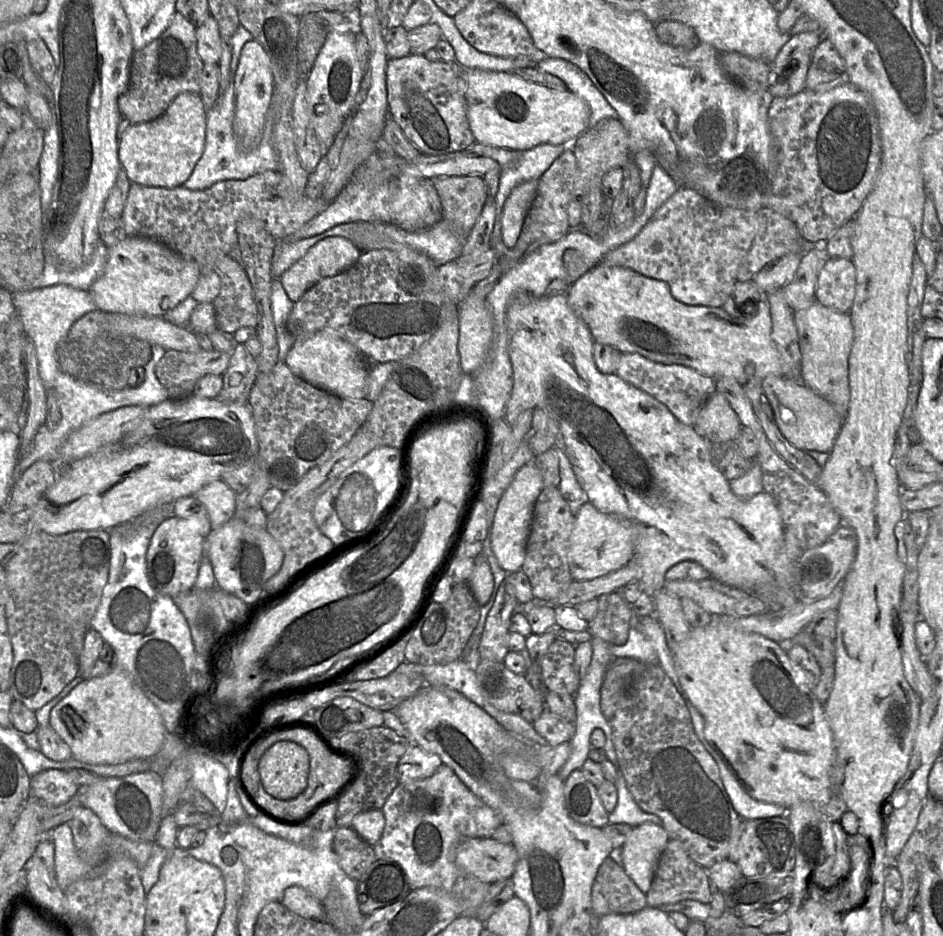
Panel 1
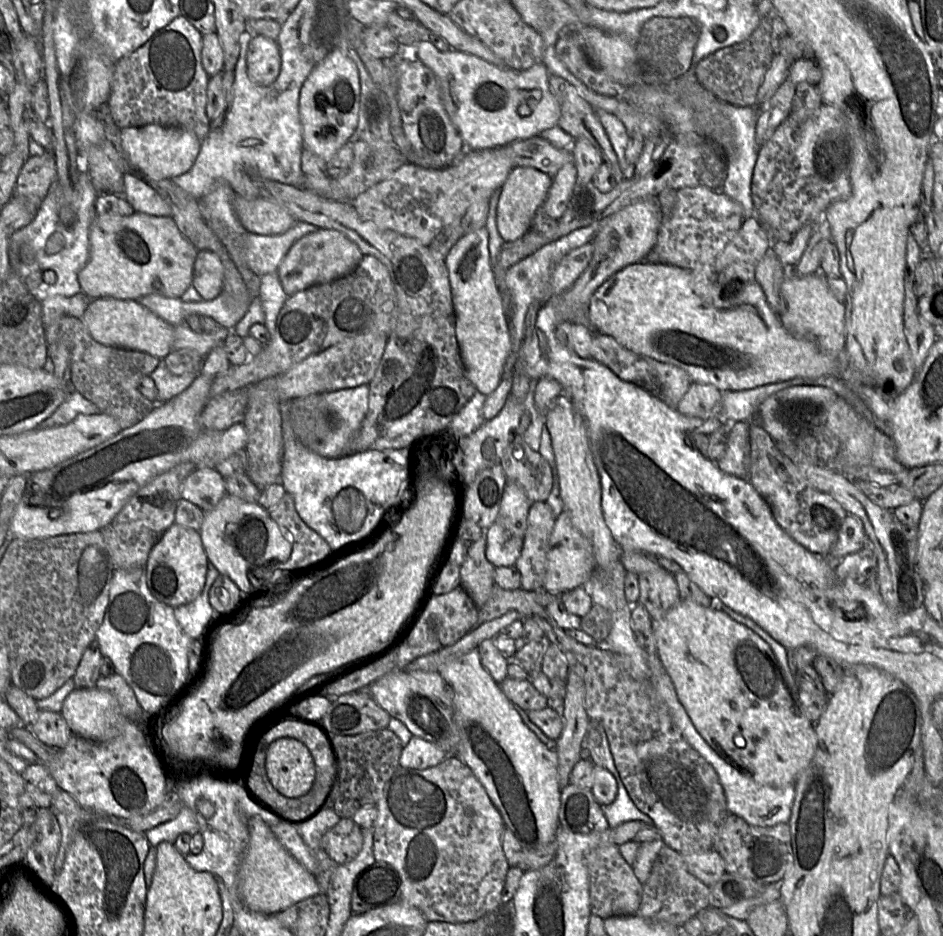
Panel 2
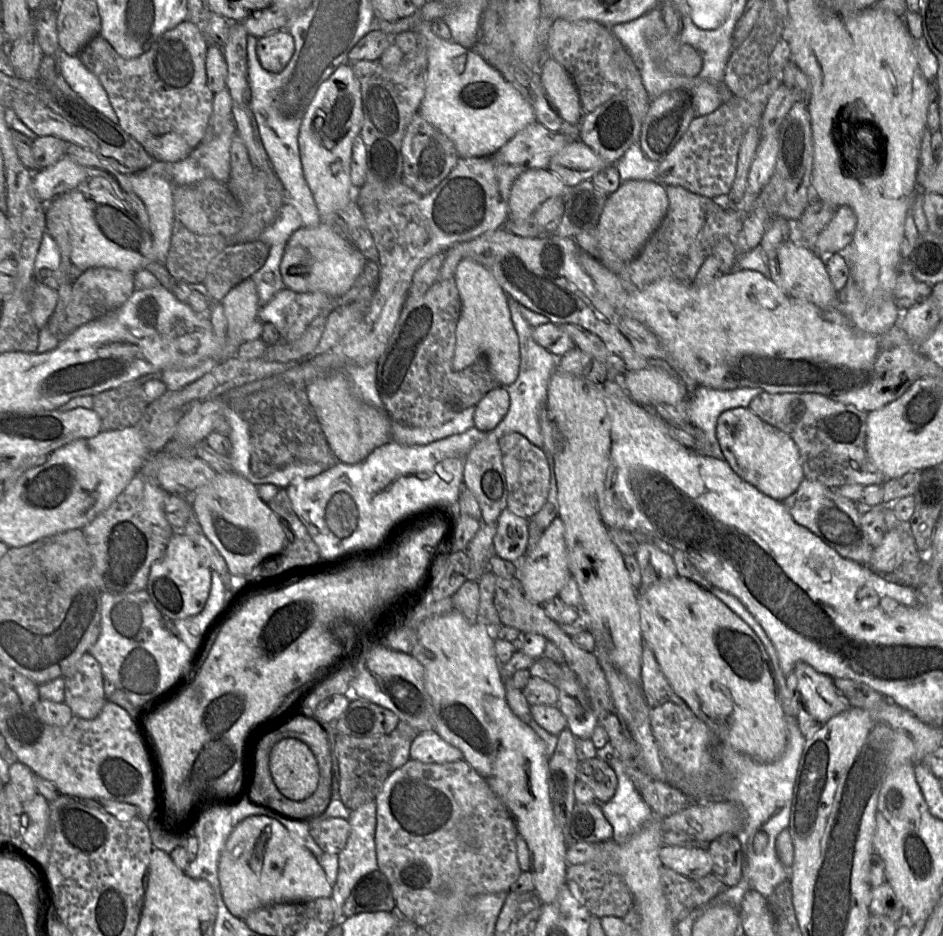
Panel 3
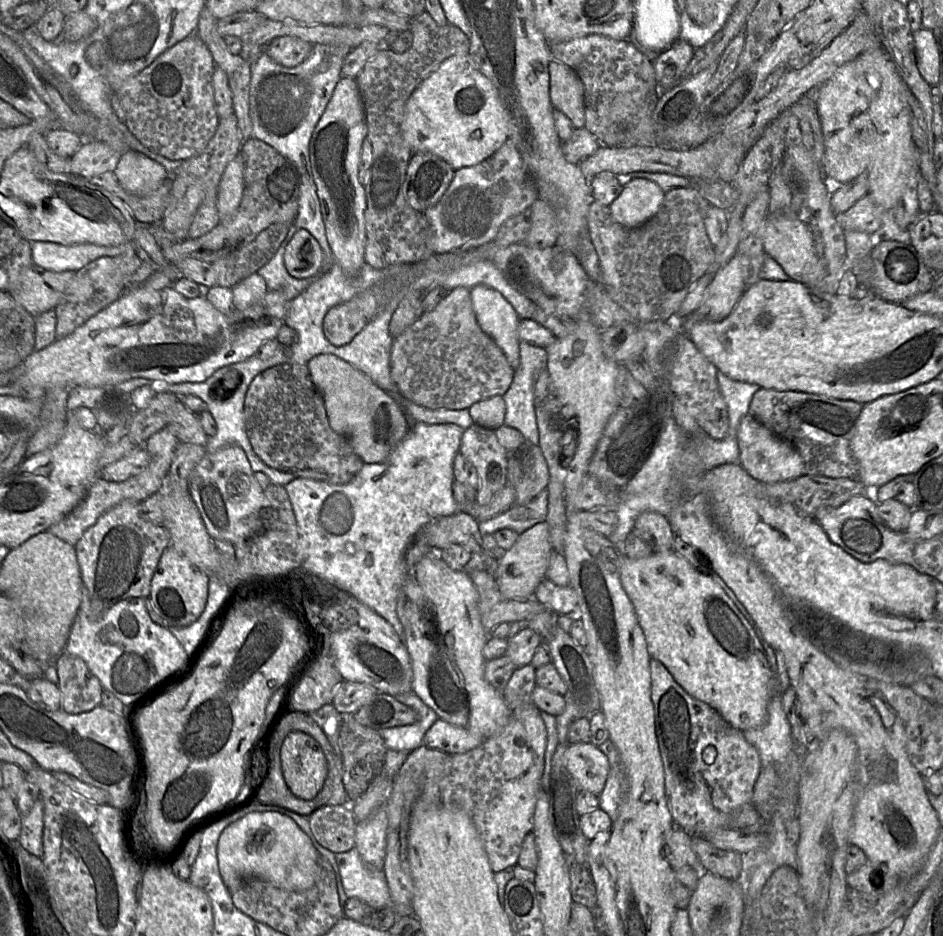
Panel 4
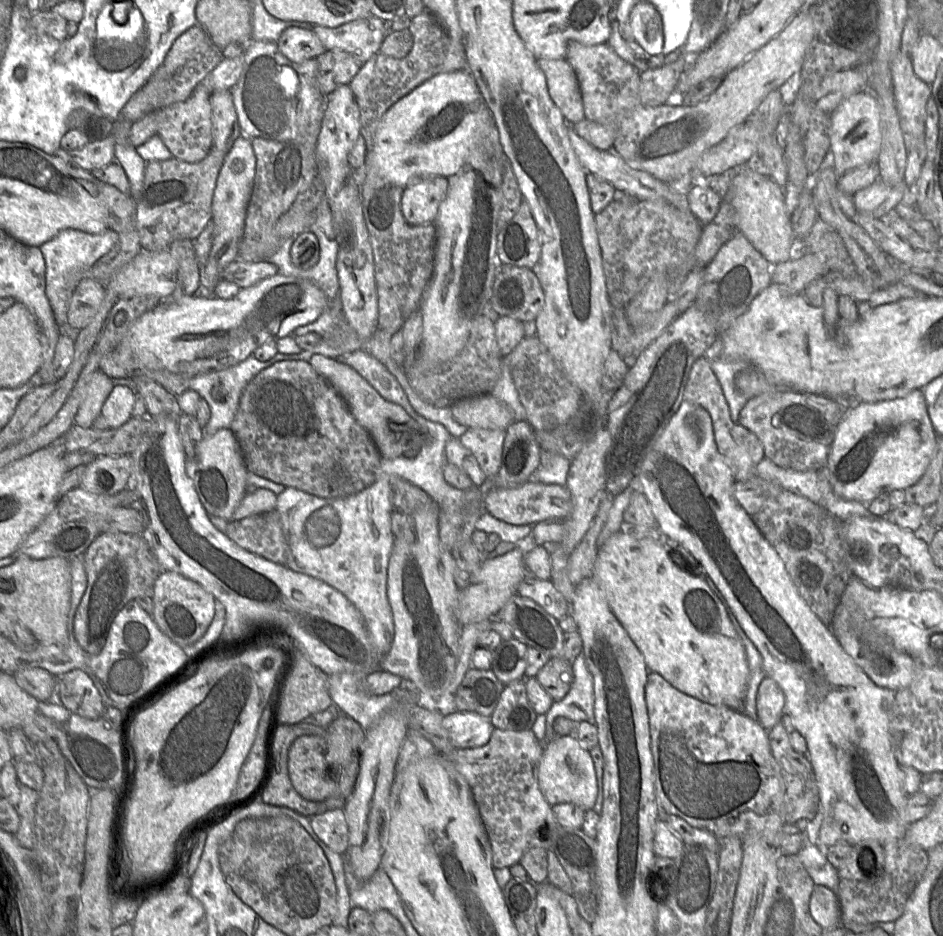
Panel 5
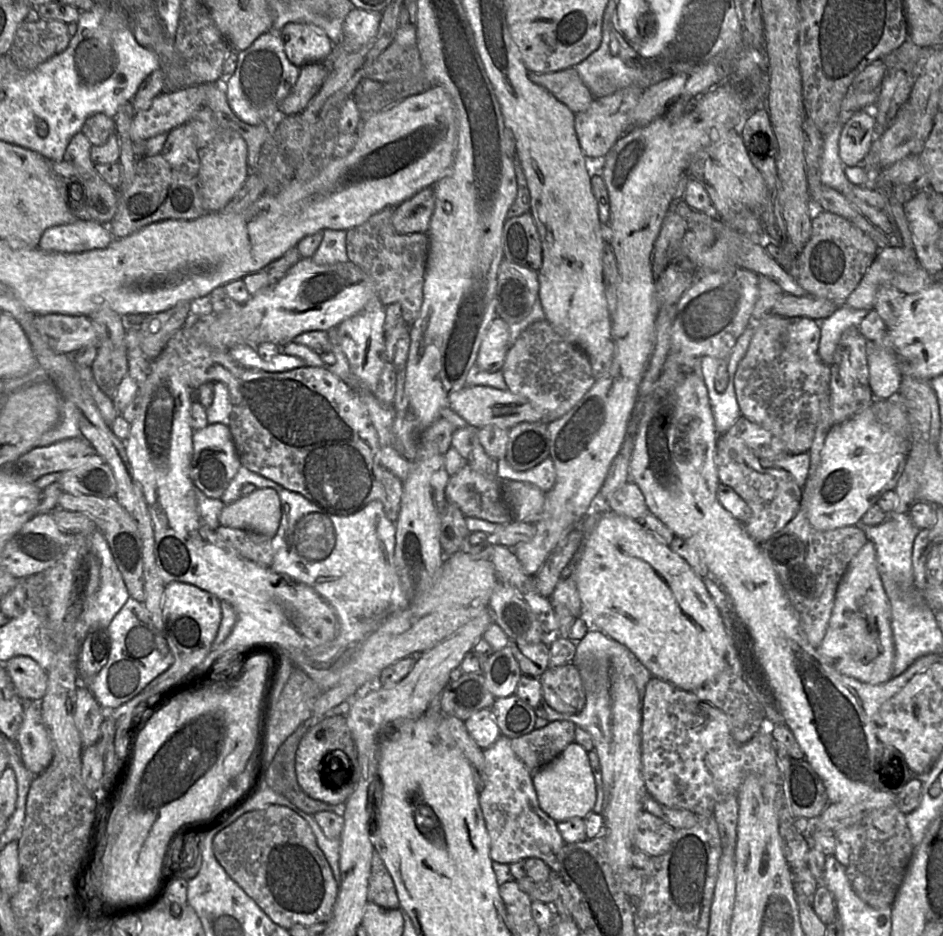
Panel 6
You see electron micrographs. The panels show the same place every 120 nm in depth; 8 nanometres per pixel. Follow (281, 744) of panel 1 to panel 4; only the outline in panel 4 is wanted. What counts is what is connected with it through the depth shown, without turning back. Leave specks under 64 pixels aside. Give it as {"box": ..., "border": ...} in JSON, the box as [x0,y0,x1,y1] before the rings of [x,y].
{"box":[280,732,327,800],"border":[[[303,732],[289,733],[281,745],[280,759],[291,793],[302,800],[316,797],[327,775],[327,761],[318,742]]]}

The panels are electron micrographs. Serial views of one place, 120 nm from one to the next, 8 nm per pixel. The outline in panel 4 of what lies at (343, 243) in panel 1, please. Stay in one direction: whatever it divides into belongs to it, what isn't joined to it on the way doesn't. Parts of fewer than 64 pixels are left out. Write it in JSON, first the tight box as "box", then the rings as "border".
{"box":[284,229,324,279],"border":[[[299,229],[286,246],[284,265],[294,278],[315,279],[322,272],[324,252],[308,231]]]}

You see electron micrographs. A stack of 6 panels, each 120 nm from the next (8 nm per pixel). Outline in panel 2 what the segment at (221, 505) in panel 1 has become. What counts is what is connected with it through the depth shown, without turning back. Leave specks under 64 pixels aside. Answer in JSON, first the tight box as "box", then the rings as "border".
{"box":[181,467,226,511],"border":[[[213,467],[195,468],[181,486],[181,497],[203,511],[213,509],[226,494],[225,479]]]}

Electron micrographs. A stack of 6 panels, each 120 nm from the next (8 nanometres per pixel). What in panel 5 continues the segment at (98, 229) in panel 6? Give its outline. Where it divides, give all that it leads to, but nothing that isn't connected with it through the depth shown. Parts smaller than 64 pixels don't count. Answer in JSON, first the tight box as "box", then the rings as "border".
{"box":[40,228,117,328],"border":[[[69,228],[61,230],[54,238],[40,246],[45,261],[46,294],[59,328],[68,326],[67,309],[73,290],[87,271],[111,250],[117,238],[117,233],[111,229],[99,234],[89,234]]]}

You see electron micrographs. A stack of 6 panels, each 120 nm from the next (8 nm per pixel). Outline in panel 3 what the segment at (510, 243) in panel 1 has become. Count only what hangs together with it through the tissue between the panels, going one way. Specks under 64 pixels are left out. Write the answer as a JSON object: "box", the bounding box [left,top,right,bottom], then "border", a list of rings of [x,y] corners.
{"box":[509,169,571,220],"border":[[[528,169],[518,176],[512,185],[509,197],[509,219],[524,220],[533,216],[538,207],[547,199],[555,196],[564,198],[567,189],[571,187],[560,180],[548,169]]]}

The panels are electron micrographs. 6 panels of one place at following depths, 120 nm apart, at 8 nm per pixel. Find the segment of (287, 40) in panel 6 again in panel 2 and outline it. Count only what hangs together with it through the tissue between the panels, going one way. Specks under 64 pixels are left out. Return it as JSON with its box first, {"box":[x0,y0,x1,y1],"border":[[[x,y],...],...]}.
{"box":[247,35,281,86],"border":[[[258,35],[247,50],[247,73],[251,81],[261,86],[272,84],[281,69],[280,48],[276,40]]]}

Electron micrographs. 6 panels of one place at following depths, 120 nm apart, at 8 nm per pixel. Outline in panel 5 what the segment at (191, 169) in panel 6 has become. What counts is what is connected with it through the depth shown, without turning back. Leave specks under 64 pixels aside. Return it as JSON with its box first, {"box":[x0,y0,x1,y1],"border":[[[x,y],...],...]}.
{"box":[157,82,212,163],"border":[[[201,82],[184,101],[165,107],[165,117],[158,126],[157,135],[172,156],[188,163],[199,162],[212,148],[211,91]]]}

